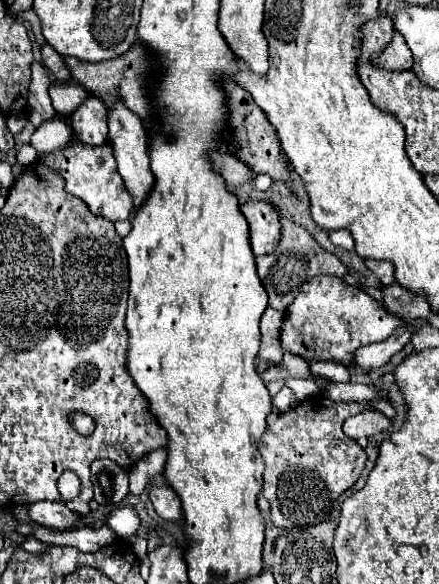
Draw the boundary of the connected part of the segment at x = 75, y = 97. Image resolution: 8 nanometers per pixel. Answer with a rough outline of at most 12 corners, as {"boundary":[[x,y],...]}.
{"boundary":[[79,84],[51,86],[53,108],[71,116],[89,96]]}

